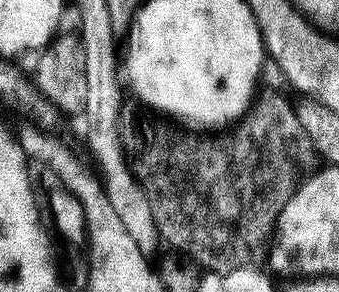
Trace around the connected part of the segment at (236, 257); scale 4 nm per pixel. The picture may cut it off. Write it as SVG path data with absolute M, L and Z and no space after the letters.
M263 94L256 97L253 101L253 107L255 110L251 110L251 118L247 118L247 122L243 122L243 126L239 126L239 134L235 134L235 138L219 138L219 142L199 142L199 146L177 146L177 150L187 150L191 154L195 154L195 162L199 162L199 166L195 166L195 170L199 170L199 178L195 178L195 184L191 184L191 188L195 186L195 202L191 202L191 216L189 220L187 218L173 218L175 222L179 224L173 224L171 218L165 218L163 224L169 224L169 226L163 226L163 231L159 233L160 239L164 243L167 242L171 245L172 251L178 252L191 259L192 262L198 264L204 271L214 272L216 274L228 274L231 270L236 270L242 266L249 266L258 263L259 257L266 255L269 250L269 243L272 241L275 233L275 227L281 216L281 212L289 200L298 192L300 186L302 186L312 174L316 173L317 165L317 151L313 143L311 143L310 136L305 132L305 128L301 128L301 120L295 114L295 106L289 104L279 94Z

